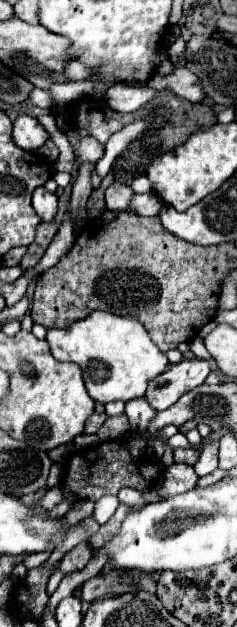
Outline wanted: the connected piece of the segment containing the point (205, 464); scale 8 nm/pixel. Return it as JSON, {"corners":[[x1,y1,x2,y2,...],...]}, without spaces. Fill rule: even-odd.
{"corners":[[214,439,214,441,208,441,208,451,202,449,202,457,194,465,194,471,198,477,204,477,218,467,218,447,220,447,220,439]]}

